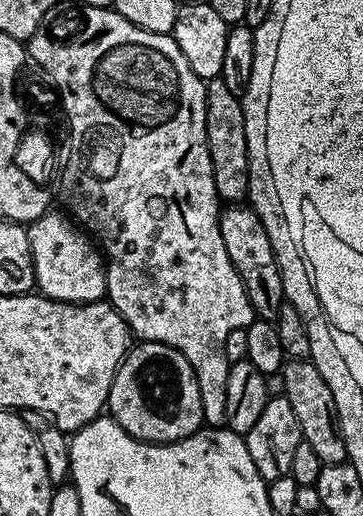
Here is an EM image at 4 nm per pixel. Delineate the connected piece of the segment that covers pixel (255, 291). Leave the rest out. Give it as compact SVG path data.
M228 204L220 212L220 231L222 244L226 244L226 256L230 256L230 264L234 264L246 288L246 296L252 305L253 315L260 320L276 319L286 299L280 269L270 244L270 236L266 236L262 220L251 205Z

